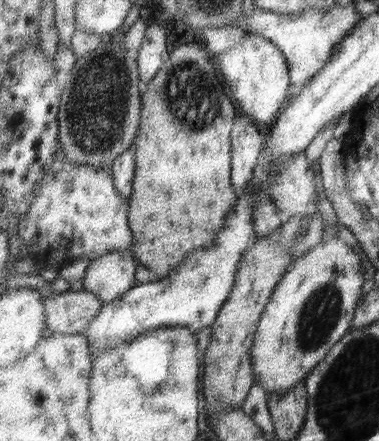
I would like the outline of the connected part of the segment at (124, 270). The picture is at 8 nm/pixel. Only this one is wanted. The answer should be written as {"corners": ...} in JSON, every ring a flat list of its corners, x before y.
{"corners":[[130,250,108,252,91,260,83,278,83,287,96,293,104,303,127,294,139,282,136,281,138,260]]}

